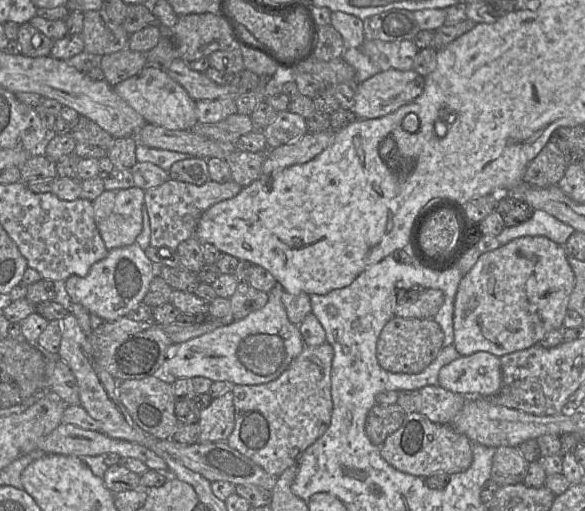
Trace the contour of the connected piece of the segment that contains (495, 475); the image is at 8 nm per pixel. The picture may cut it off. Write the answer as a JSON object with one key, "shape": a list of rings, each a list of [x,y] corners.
{"shape":[[[498,447],[493,456],[491,479],[499,487],[523,483],[529,464],[517,447]]]}

